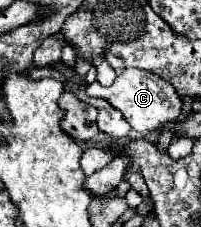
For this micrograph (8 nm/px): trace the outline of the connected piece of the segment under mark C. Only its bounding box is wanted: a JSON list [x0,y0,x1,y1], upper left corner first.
[85,68,183,134]

